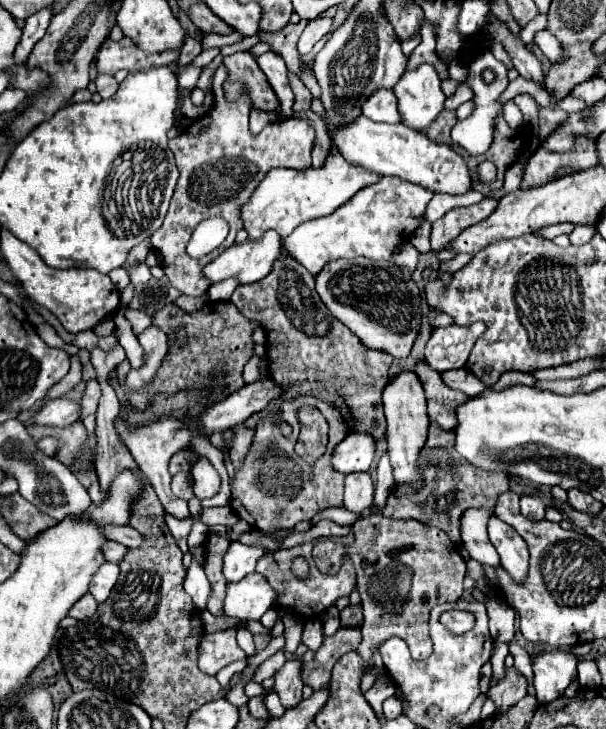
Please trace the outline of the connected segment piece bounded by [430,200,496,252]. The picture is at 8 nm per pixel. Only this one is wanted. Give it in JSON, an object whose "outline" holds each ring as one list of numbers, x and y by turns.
{"outline":[[482,200,480,204,472,204,468,208,454,208,446,212,438,222,432,226,432,252,440,252,456,240,456,236,472,224,482,222,488,218,496,208,496,200]]}

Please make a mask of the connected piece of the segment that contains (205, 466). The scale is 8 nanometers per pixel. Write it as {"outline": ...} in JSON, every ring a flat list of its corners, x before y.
{"outline":[[200,458,194,466,192,466,192,488,194,488,194,494,204,500,204,498,212,498,218,494,220,490,220,476,218,472,214,470,214,466,206,460,206,458]]}

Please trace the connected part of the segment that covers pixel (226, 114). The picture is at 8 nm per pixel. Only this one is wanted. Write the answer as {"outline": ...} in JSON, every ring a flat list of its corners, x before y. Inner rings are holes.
{"outline":[[220,66,214,74,212,84,214,108,190,124,190,140,188,126,174,140,174,150,180,166,180,180,162,228,150,236,152,248,162,256,162,268,170,278,170,284,186,296,202,296,210,288,210,280,204,276,202,268,234,244,236,232,244,228,244,222,238,216,240,208,250,200,262,178,272,168,310,168,314,128,306,120,290,118,286,122,274,122,266,126,260,136,250,134,248,114,252,110,251,100,245,94,238,100,226,100,222,88,226,78,228,70],[212,216,224,218,230,224,230,234,214,252,194,260,186,254,186,244,192,236,192,230,202,220]]}

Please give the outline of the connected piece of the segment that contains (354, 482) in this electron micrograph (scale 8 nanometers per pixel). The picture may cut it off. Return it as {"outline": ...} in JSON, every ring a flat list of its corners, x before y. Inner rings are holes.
{"outline":[[354,472,346,476,346,492,344,492,344,508,360,514,362,510,372,506,374,498,374,482,366,472]]}

